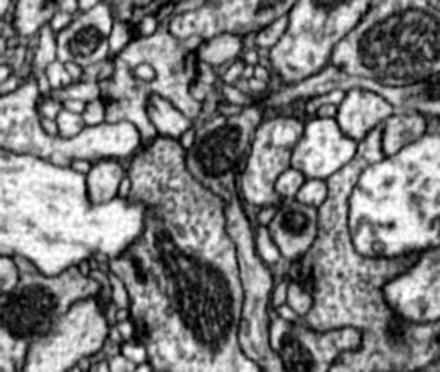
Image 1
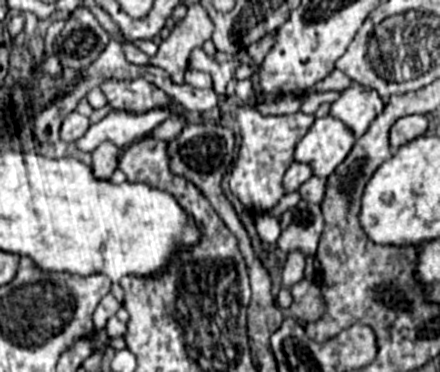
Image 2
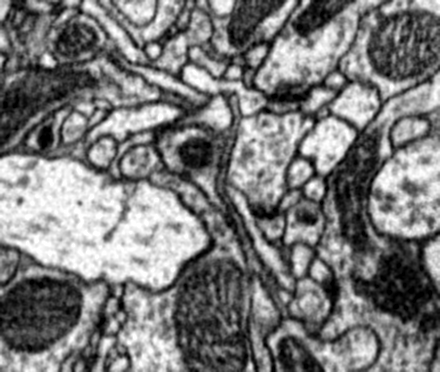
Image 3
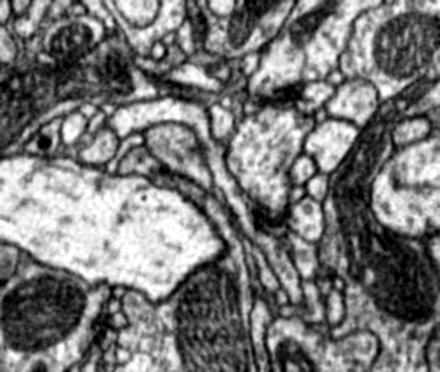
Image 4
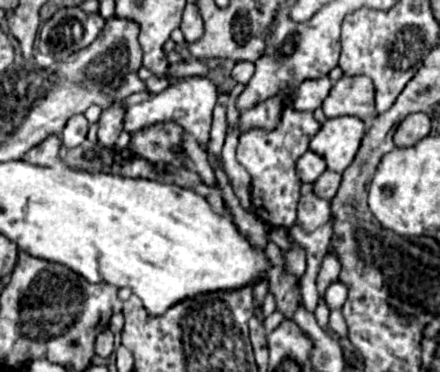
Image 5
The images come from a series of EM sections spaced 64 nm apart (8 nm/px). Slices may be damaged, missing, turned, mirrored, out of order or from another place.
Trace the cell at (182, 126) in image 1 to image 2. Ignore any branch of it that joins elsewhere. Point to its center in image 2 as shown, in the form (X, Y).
(136, 95)

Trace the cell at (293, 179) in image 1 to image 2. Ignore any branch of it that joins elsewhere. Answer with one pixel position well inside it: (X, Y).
(299, 173)

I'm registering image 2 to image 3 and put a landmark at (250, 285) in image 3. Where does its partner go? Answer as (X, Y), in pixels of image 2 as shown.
(250, 285)

